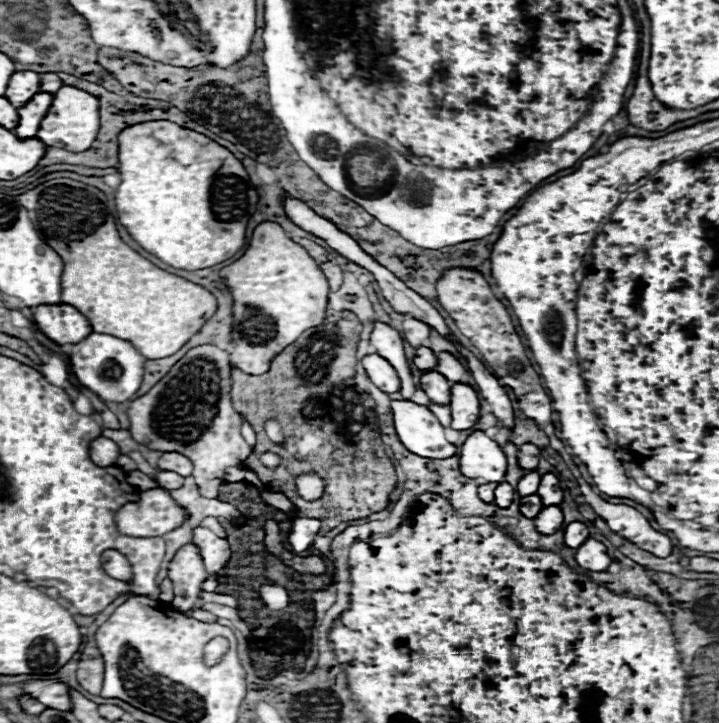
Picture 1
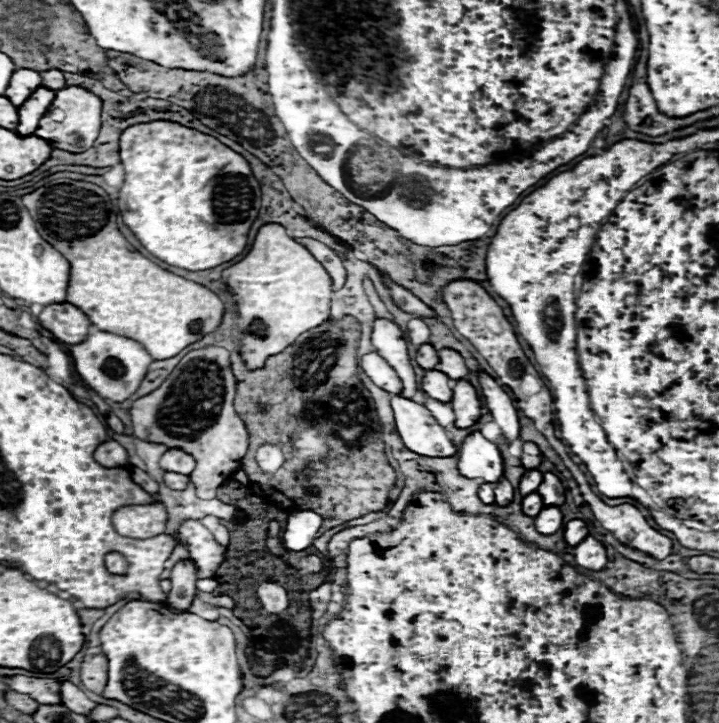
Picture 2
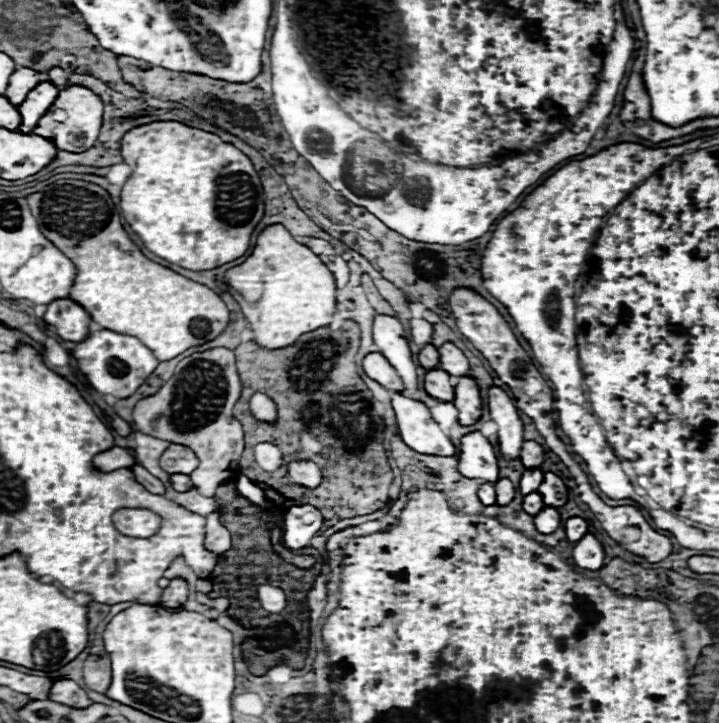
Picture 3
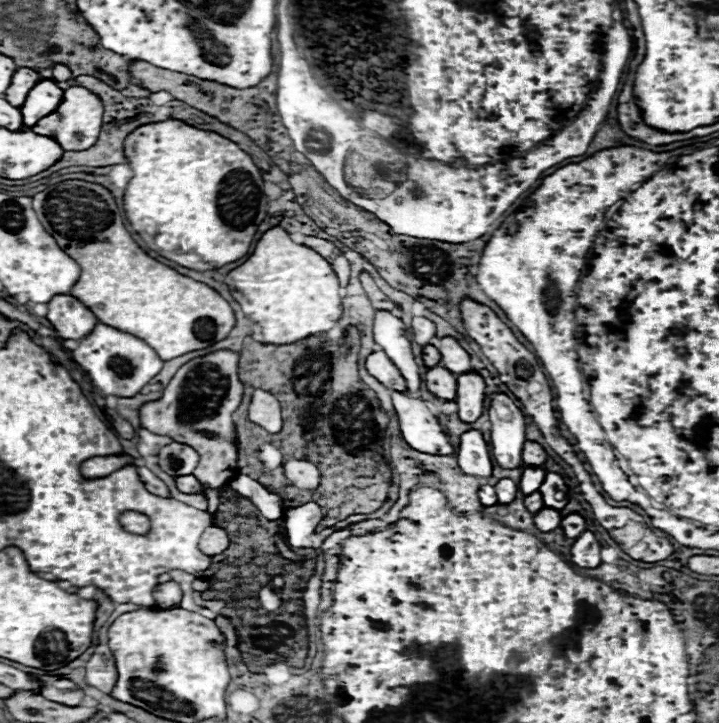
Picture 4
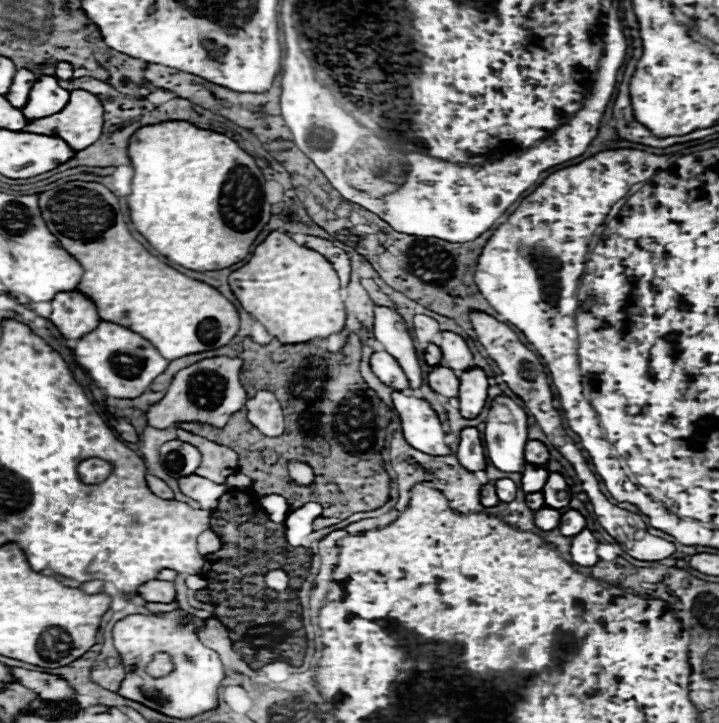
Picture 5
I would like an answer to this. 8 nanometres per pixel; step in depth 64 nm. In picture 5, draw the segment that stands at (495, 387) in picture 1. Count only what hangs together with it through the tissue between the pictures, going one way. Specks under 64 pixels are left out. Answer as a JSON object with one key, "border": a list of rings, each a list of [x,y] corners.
{"border":[[[498,396],[492,400],[484,426],[484,436],[480,440],[490,464],[502,472],[522,472],[526,466],[524,446],[528,442],[528,414],[524,412],[524,408],[520,408],[510,398]]]}

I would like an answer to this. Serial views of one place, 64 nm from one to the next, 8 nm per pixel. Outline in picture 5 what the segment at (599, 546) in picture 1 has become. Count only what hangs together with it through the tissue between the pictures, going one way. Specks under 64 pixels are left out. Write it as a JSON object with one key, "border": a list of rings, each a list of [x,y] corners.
{"border":[[[584,528],[578,536],[572,538],[572,544],[570,544],[572,560],[580,566],[594,566],[598,562],[596,548],[598,548],[598,540],[590,530]]]}

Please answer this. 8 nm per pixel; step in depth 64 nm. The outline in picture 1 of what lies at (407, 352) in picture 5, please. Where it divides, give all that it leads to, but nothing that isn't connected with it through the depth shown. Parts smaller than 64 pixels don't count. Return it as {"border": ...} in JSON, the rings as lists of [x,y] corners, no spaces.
{"border":[[[376,322],[370,334],[370,344],[376,348],[376,354],[386,358],[400,378],[400,394],[404,400],[410,400],[416,392],[416,384],[412,380],[412,372],[408,368],[408,360],[404,354],[404,338],[396,328],[384,322]]]}

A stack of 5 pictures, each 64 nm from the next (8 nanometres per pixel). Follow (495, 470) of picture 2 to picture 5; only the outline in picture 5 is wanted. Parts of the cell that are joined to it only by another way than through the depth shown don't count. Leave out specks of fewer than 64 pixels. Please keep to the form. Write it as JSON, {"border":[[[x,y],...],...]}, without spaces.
{"border":[[[474,426],[464,428],[460,432],[460,444],[458,444],[456,456],[458,456],[460,464],[470,472],[478,472],[478,470],[486,468],[484,448],[482,448],[482,442],[480,442],[480,434]]]}

